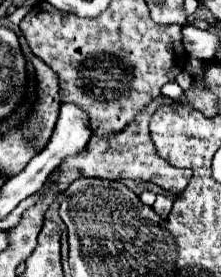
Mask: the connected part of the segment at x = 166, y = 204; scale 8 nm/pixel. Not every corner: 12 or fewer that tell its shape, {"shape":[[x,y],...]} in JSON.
{"shape":[[158,195],[154,211],[164,219],[172,209],[168,195]]}

